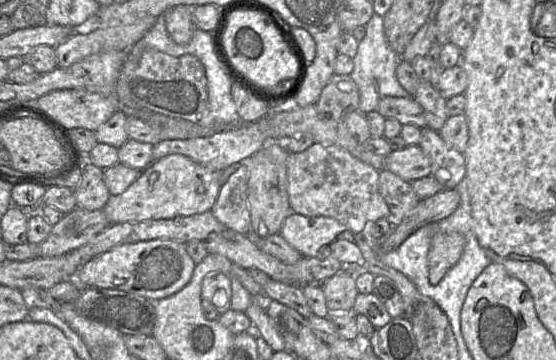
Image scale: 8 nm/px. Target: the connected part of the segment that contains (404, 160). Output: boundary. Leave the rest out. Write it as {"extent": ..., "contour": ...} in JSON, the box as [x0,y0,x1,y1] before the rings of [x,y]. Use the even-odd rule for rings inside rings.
{"extent":[386,145,431,181],"contour":[[[409,145],[386,156],[386,169],[406,181],[431,175],[431,161],[419,145]]]}

